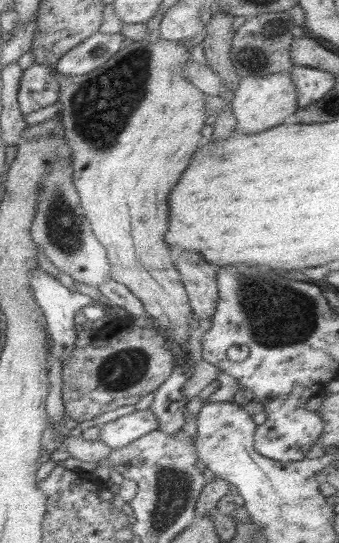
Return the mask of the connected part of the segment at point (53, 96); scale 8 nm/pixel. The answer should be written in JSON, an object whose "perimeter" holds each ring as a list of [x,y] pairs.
{"perimeter":[[[35,61],[26,69],[22,70],[16,98],[20,112],[23,115],[33,113],[33,111],[37,111],[37,109],[43,109],[43,107],[47,107],[47,105],[51,105],[58,100],[59,82],[56,80],[54,73],[56,73],[56,69],[53,66]]]}

